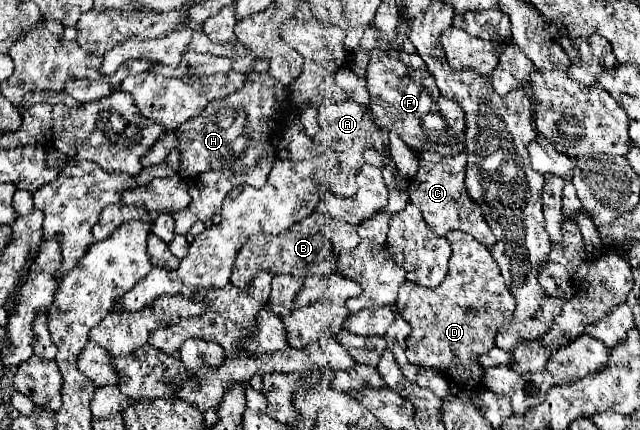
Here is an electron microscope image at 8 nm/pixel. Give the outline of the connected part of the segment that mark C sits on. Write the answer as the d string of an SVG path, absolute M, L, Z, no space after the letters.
M426 151L424 157L420 157L418 173L408 183L410 201L420 207L426 225L434 233L450 233L454 229L460 229L460 231L472 235L476 241L490 247L496 243L494 235L482 215L482 209L476 205L476 201L472 201L468 197L464 177L466 177L466 153L464 151L458 155L452 155L452 157L442 157L440 153Z

